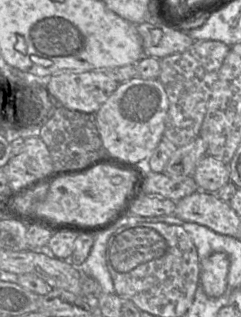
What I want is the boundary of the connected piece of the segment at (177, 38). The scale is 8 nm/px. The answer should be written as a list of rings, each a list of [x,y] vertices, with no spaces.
[[[147,21],[136,25],[144,56],[162,59],[187,50],[194,42],[187,33],[166,22]]]

